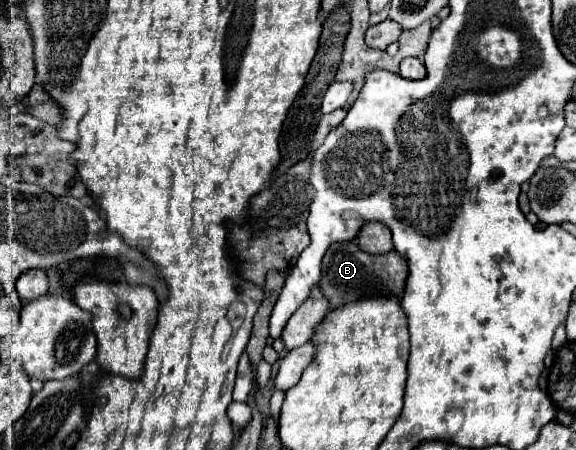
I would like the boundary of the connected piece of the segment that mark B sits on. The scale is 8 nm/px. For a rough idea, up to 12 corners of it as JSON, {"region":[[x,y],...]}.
{"region":[[354,240],[322,260],[330,308],[404,294],[408,268],[394,250],[372,256]]}

